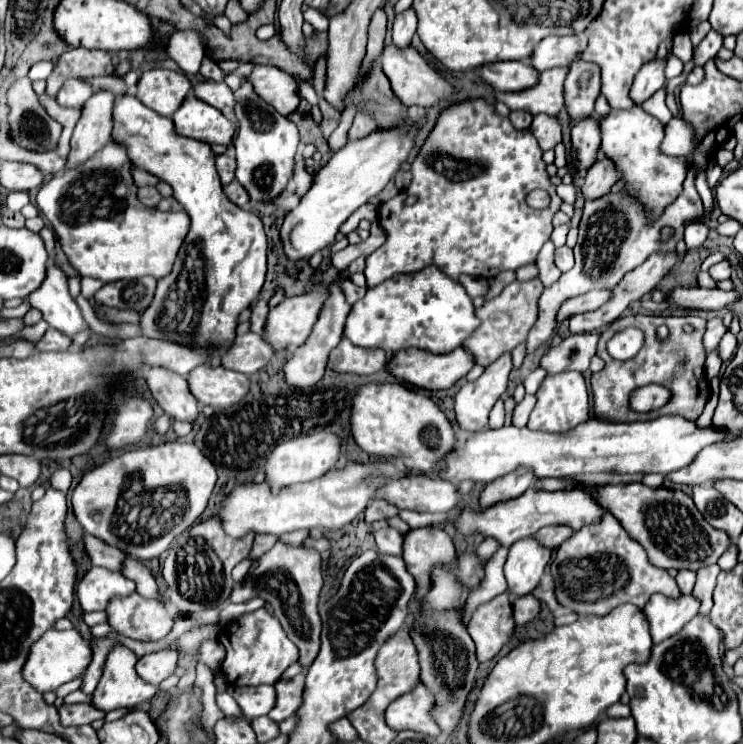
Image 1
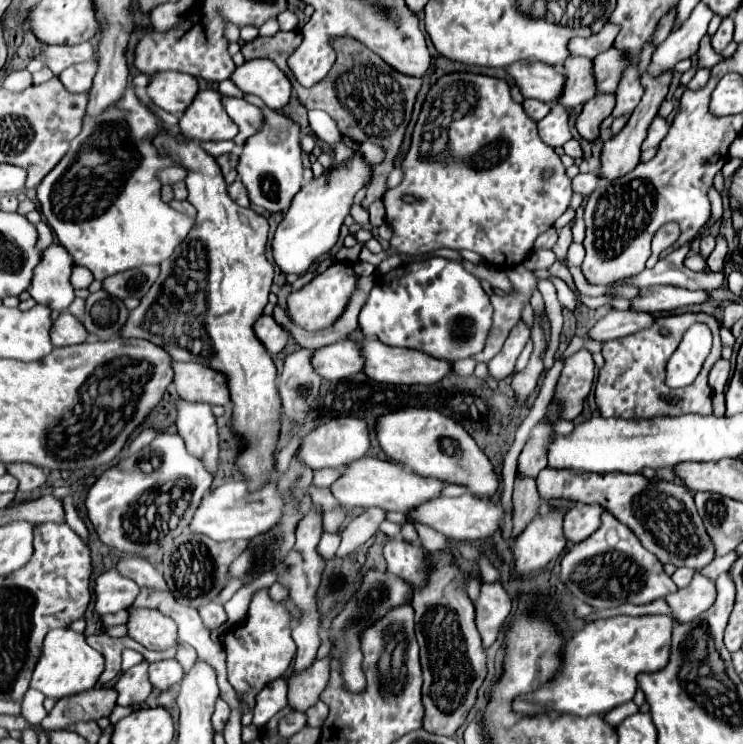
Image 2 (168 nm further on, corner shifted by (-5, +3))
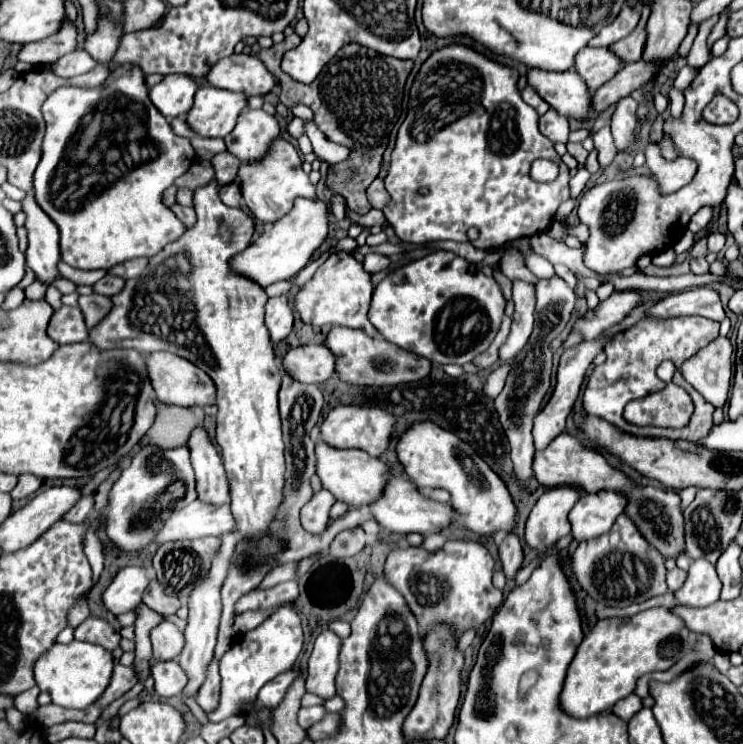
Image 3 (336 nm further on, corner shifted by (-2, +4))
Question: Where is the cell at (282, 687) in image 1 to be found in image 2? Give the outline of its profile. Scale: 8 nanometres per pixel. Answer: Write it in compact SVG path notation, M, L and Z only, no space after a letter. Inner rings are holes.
M330 657L314 661L312 667L300 673L290 673L286 677L288 705L294 711L306 711L314 703L318 703L318 695L328 683L328 675L330 675Z

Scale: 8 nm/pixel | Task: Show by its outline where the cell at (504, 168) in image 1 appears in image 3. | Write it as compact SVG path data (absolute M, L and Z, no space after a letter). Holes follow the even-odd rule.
M449 44L449 46L443 46L439 50L435 50L419 68L415 80L413 80L413 86L411 86L411 96L409 96L409 108L407 108L407 116L399 128L399 134L397 134L397 144L393 148L393 154L391 154L391 166L389 166L389 174L385 176L385 188L387 192L391 194L391 200L389 204L383 208L383 214L387 218L387 222L395 228L395 234L399 236L399 240L403 242L413 242L413 244L423 244L423 242L431 242L431 240L455 240L455 242L469 242L469 236L467 236L467 230L469 228L477 228L479 230L479 238L473 240L471 244L475 248L481 248L481 250L493 250L493 248L499 248L503 246L505 242L509 240L515 240L515 238L523 238L523 236L533 236L537 232L545 232L553 218L555 218L555 212L559 208L561 202L565 202L569 198L569 168L563 164L563 160L557 156L555 148L553 148L553 142L549 138L545 138L539 128L537 128L537 120L539 120L539 114L523 102L521 98L521 92L517 88L517 80L519 80L519 72L515 68L509 68L509 66L503 66L495 60L491 60L489 56L485 54L479 54L477 50L469 48L469 46L463 46L463 44ZM537 158L547 158L551 162L555 162L559 166L559 176L551 182L535 182L531 176L529 176L529 168L531 168L531 162L537 160Z

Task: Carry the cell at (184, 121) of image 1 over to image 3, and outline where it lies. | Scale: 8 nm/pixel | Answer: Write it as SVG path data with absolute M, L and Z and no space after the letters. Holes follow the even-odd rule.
M203 86L195 94L195 104L187 114L187 124L207 138L225 138L247 106L247 96L239 92Z

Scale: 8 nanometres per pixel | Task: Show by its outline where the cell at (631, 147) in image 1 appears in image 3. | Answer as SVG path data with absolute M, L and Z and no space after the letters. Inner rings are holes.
M649 144L645 152L646 165L655 178L659 180L659 190L663 194L673 194L675 190L689 184L697 172L697 164L691 158L677 158L673 162L667 162L661 156L659 144Z

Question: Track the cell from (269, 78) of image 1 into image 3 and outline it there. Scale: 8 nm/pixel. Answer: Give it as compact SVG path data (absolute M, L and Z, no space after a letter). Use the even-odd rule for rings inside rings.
M231 54L223 58L205 78L213 88L243 92L245 96L263 96L275 86L275 78L269 70L251 54Z

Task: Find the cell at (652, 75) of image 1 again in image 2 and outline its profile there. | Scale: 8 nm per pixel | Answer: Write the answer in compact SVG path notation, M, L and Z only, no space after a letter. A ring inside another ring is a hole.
M698 3L692 9L690 17L682 23L682 27L670 33L668 39L656 47L656 51L652 53L650 65L646 67L646 73L656 79L664 73L674 71L678 61L692 57L698 51L700 39L706 35L706 29L712 17L714 13L710 11L710 7L706 7L706 3Z

